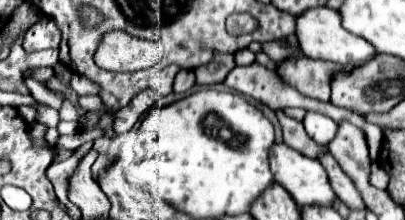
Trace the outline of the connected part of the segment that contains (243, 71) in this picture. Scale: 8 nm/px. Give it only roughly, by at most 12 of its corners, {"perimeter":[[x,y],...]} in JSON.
{"perimeter":[[256,64],[234,66],[224,84],[270,108],[302,106],[366,134],[378,158],[382,130],[356,112],[302,96],[276,72]]}

